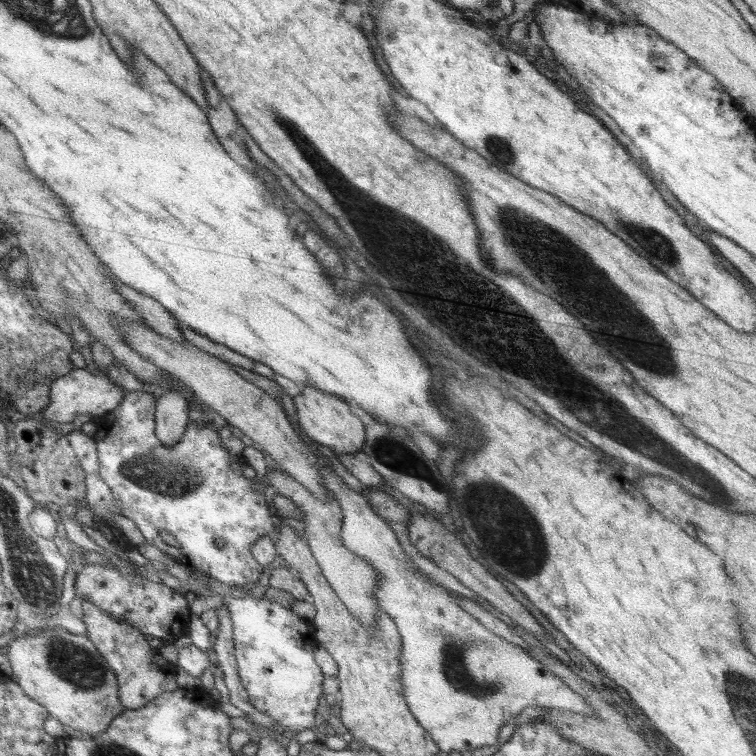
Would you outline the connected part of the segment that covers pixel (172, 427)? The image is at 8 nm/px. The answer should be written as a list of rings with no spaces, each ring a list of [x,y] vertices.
[[[166,389],[155,402],[155,435],[164,446],[176,446],[190,422],[190,402],[182,392]]]

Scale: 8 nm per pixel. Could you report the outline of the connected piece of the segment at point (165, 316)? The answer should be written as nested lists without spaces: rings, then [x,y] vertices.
[[[114,282],[114,284],[137,314],[144,318],[147,326],[165,335],[166,338],[173,339],[174,342],[187,342],[181,333],[179,320],[175,319],[157,300],[122,282]]]

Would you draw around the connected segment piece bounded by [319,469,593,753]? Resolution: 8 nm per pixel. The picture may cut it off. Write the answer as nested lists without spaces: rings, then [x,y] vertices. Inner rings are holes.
[[[320,469],[319,472],[325,486],[335,494],[343,512],[340,540],[348,550],[370,563],[379,576],[379,584],[375,588],[376,598],[380,600],[380,606],[388,612],[388,616],[396,622],[398,632],[404,640],[400,656],[402,692],[410,712],[427,729],[441,751],[462,752],[496,744],[500,728],[518,718],[518,714],[526,706],[566,709],[572,713],[593,716],[593,708],[588,706],[585,699],[566,686],[559,676],[542,666],[538,659],[532,658],[528,650],[484,628],[477,618],[459,606],[453,591],[422,573],[404,552],[390,525],[373,511],[366,498],[349,488],[344,479],[332,469]]]

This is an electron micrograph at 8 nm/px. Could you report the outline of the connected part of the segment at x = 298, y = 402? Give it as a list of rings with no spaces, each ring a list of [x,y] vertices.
[[[302,386],[302,394],[292,397],[296,406],[296,416],[301,430],[315,442],[329,446],[334,453],[342,456],[362,457],[362,447],[365,445],[366,427],[358,416],[350,411],[350,406],[344,400],[314,390],[312,386]]]

